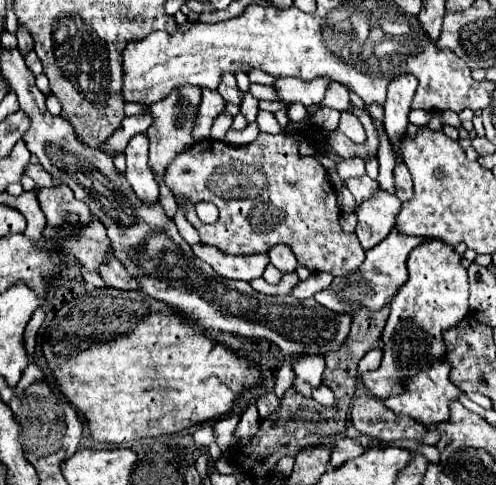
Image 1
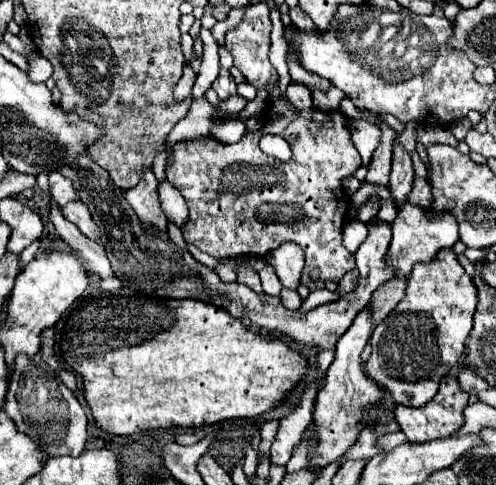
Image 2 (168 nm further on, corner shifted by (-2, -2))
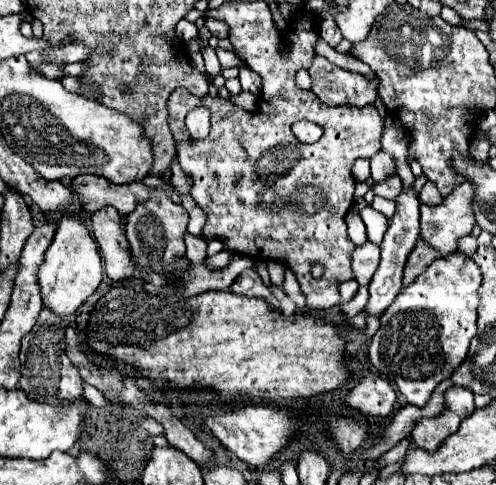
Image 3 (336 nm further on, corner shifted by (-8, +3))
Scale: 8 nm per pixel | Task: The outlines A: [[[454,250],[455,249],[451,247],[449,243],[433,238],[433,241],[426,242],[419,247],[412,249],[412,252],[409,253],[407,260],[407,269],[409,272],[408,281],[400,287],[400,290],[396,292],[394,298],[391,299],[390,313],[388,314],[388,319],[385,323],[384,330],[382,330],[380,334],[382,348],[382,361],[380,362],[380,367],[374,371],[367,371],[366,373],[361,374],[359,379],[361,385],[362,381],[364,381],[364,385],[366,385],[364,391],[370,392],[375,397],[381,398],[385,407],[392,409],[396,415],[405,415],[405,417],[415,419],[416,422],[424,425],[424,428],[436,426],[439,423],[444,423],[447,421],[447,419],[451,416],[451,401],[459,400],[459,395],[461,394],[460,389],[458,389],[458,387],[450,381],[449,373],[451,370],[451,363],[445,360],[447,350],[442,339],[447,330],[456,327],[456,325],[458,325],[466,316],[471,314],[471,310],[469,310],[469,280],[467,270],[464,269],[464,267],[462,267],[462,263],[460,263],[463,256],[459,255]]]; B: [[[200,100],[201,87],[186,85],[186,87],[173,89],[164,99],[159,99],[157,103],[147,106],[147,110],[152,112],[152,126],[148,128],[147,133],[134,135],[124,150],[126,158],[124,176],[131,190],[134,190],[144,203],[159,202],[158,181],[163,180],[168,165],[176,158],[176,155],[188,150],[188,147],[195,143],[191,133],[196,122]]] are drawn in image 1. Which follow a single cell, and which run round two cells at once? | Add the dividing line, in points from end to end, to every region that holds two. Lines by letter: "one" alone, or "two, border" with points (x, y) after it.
A: two, border (444, 360), (435, 361), (420, 370), (403, 383), (398, 394), (389, 395), (383, 400)
B: two, border (146, 133), (148, 140), (148, 163), (152, 176), (157, 181)

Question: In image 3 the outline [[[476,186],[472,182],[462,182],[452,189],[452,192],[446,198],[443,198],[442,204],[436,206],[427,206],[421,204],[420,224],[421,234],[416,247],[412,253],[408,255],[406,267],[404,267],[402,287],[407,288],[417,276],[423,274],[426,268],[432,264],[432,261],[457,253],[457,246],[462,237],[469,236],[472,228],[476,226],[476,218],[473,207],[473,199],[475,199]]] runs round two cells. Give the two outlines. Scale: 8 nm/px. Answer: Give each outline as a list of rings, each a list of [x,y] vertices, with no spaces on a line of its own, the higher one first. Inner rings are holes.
[[[462,182],[457,184],[452,189],[452,192],[446,198],[443,198],[442,204],[436,206],[427,206],[421,204],[420,211],[420,224],[421,234],[419,240],[436,247],[442,257],[448,256],[452,253],[457,253],[457,246],[462,237],[469,236],[472,228],[476,226],[476,218],[473,207],[473,199],[475,199],[476,186],[472,182]]]
[[[423,240],[417,241],[416,247],[412,253],[408,255],[406,267],[404,267],[402,287],[407,288],[417,276],[423,274],[426,268],[432,264],[432,261],[443,258],[440,251],[424,242]]]

